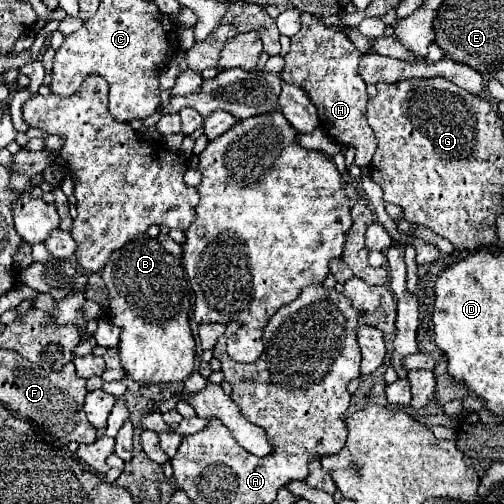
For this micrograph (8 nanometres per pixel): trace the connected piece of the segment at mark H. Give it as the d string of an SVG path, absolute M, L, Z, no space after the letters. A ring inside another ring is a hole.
M300 14L302 28L290 38L290 50L284 56L286 64L282 70L282 80L288 84L300 84L312 104L318 108L320 128L332 136L342 146L356 148L356 164L368 166L376 150L376 140L370 124L366 122L366 82L358 74L358 60L362 52L354 48L350 38L332 26L326 26L318 16Z

